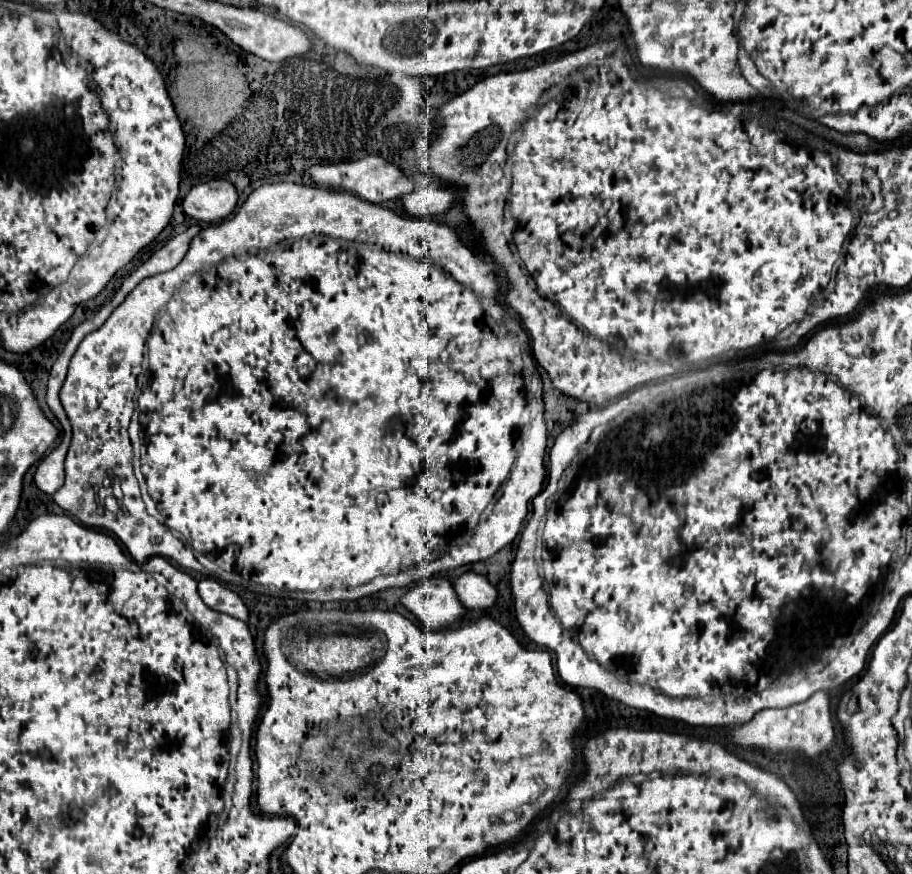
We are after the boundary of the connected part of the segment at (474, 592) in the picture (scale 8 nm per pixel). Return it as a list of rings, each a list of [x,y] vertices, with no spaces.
[[[467,572],[457,578],[455,592],[465,608],[469,610],[489,610],[497,600],[497,590],[489,584],[485,576]]]

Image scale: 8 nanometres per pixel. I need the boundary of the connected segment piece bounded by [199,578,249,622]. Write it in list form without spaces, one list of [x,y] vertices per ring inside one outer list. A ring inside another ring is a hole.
[[[205,578],[199,582],[199,596],[209,608],[213,608],[217,612],[235,616],[243,622],[247,622],[247,618],[249,618],[249,610],[243,604],[243,600],[233,590],[221,586],[219,582],[215,582],[211,578]]]

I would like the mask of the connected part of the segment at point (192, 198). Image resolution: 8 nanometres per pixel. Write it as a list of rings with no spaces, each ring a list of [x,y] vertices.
[[[211,180],[193,186],[183,200],[183,210],[203,224],[221,222],[235,210],[235,206],[237,190],[231,186],[231,182],[223,180]]]

